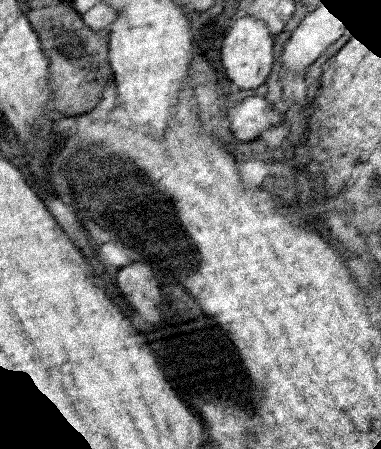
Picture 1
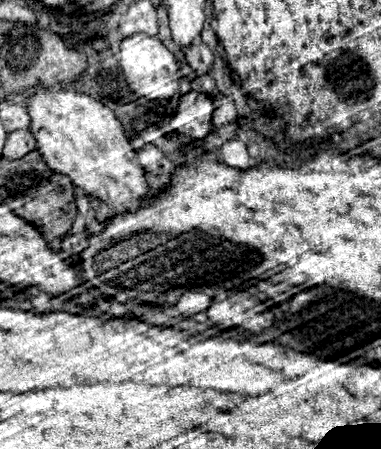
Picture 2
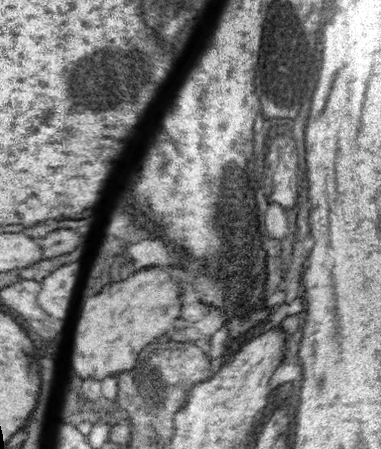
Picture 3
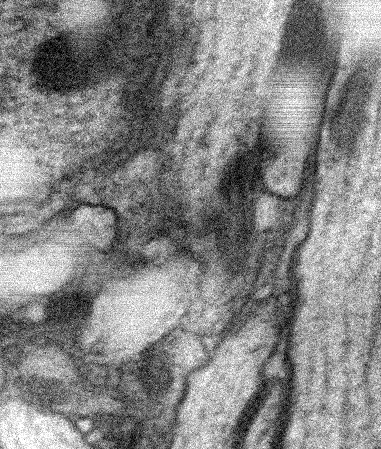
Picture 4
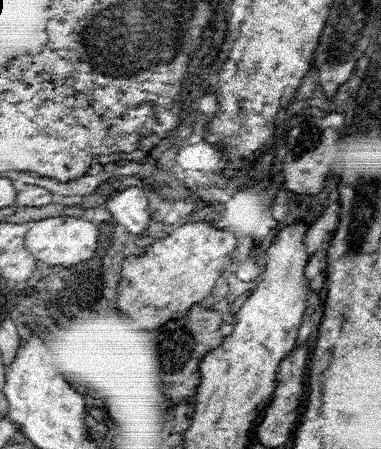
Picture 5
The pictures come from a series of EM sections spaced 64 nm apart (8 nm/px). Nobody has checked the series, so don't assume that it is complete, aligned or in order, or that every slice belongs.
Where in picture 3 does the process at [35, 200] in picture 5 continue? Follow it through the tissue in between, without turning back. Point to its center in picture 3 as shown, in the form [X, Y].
[63, 241]

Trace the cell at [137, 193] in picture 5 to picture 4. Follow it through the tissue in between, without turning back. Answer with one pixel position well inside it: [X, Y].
[100, 226]

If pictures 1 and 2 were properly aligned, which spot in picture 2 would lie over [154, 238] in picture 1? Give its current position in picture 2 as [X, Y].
[209, 266]

